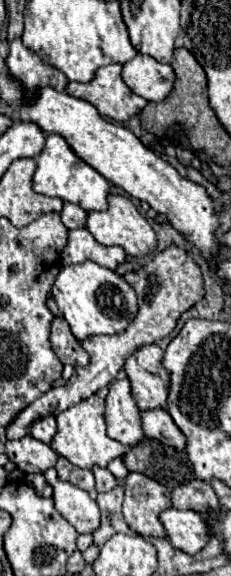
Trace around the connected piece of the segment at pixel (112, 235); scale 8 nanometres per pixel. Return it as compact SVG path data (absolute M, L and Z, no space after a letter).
M112 194L110 196L110 208L104 212L90 212L90 220L86 222L86 228L90 234L104 246L122 246L126 254L130 256L146 256L156 250L158 238L152 226L146 222L146 218L138 212L138 208L132 204L128 196L122 194Z

